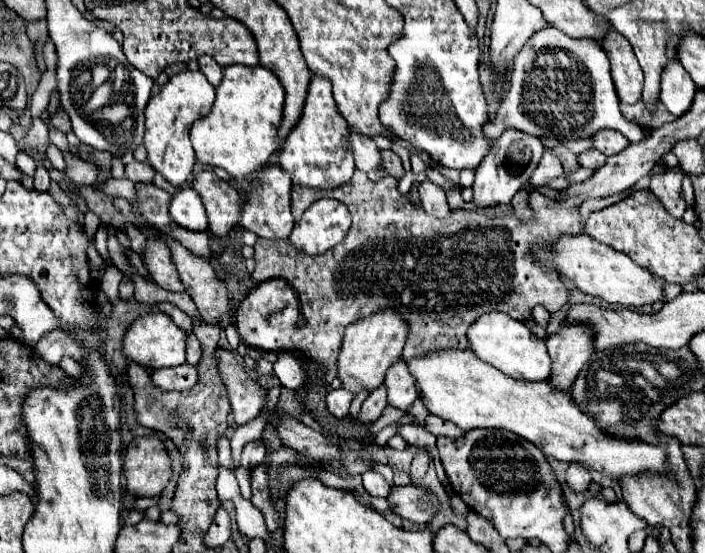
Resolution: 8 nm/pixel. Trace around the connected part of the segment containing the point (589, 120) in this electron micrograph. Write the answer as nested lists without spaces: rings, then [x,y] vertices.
[[[551,26],[535,32],[515,56],[507,96],[495,120],[483,126],[483,134],[493,142],[505,128],[517,128],[527,134],[551,136],[557,140],[587,138],[599,128],[613,128],[623,132],[629,142],[639,144],[645,140],[643,130],[625,120],[619,110],[609,60],[601,44],[591,38],[569,38]]]

